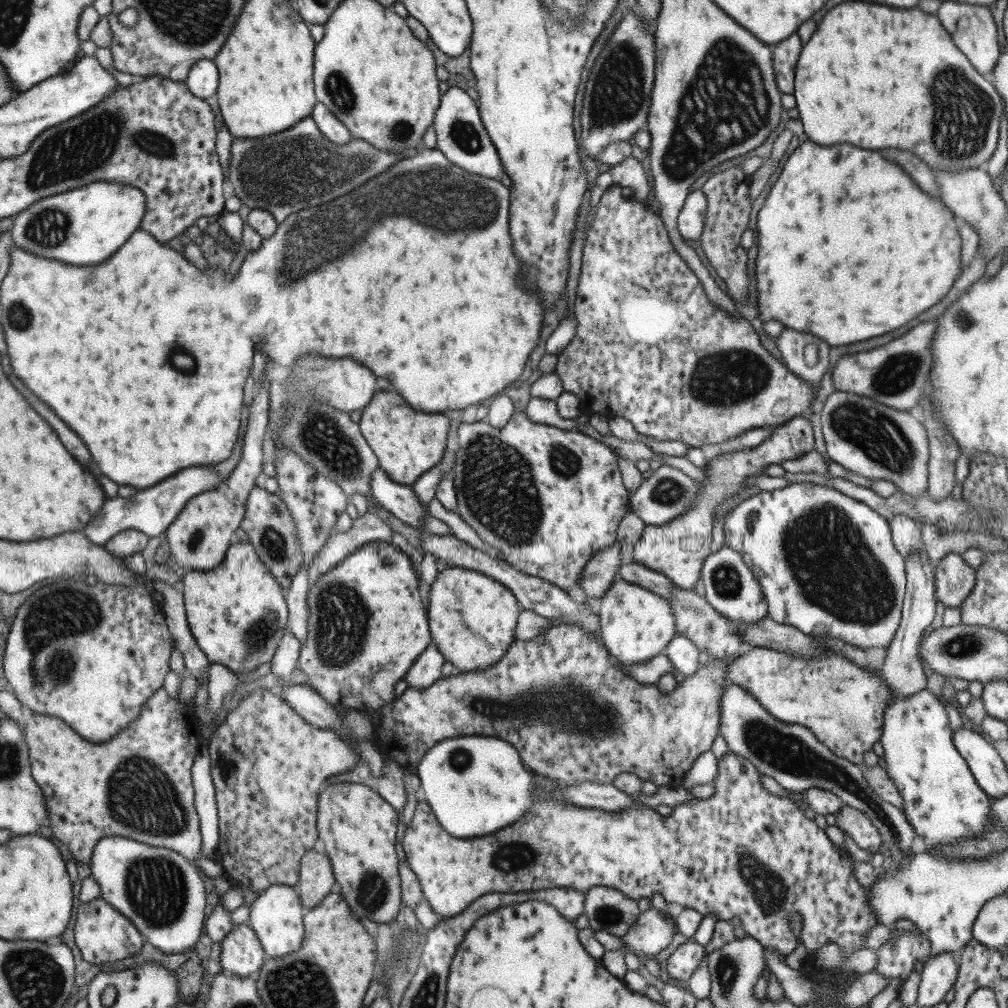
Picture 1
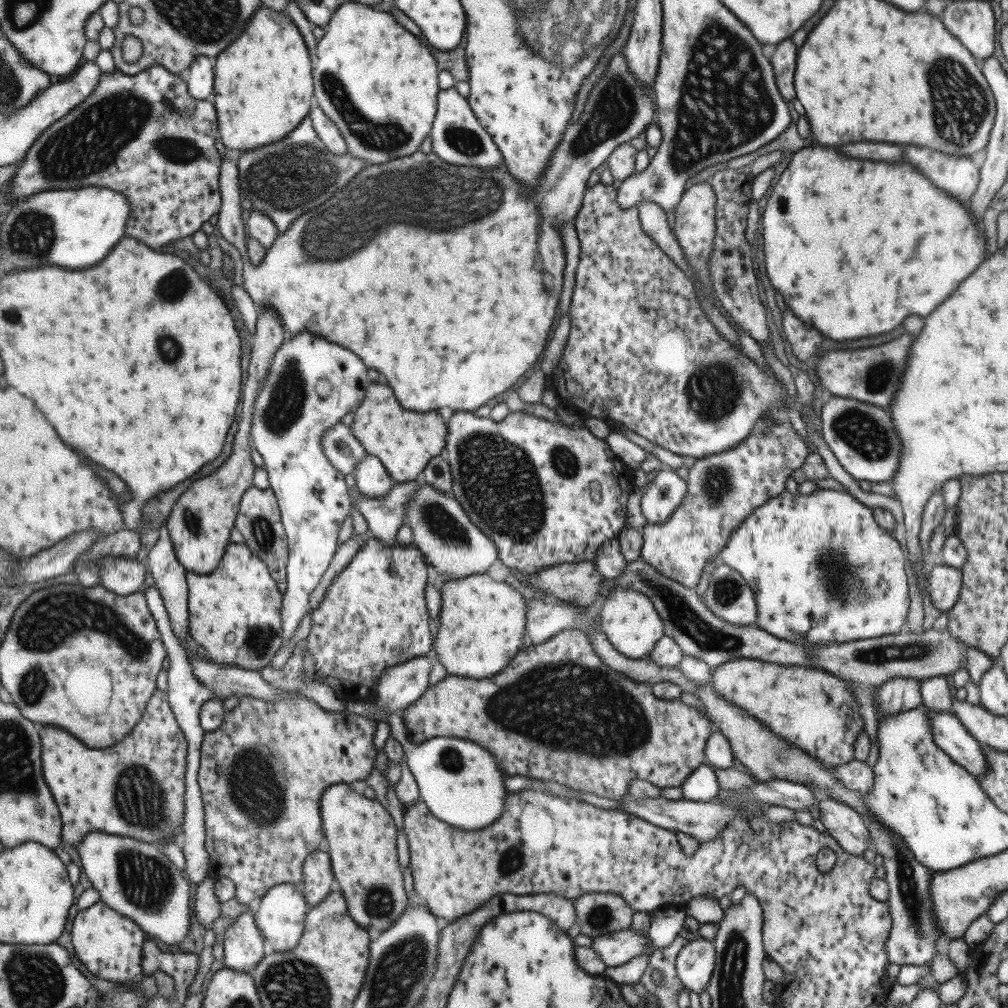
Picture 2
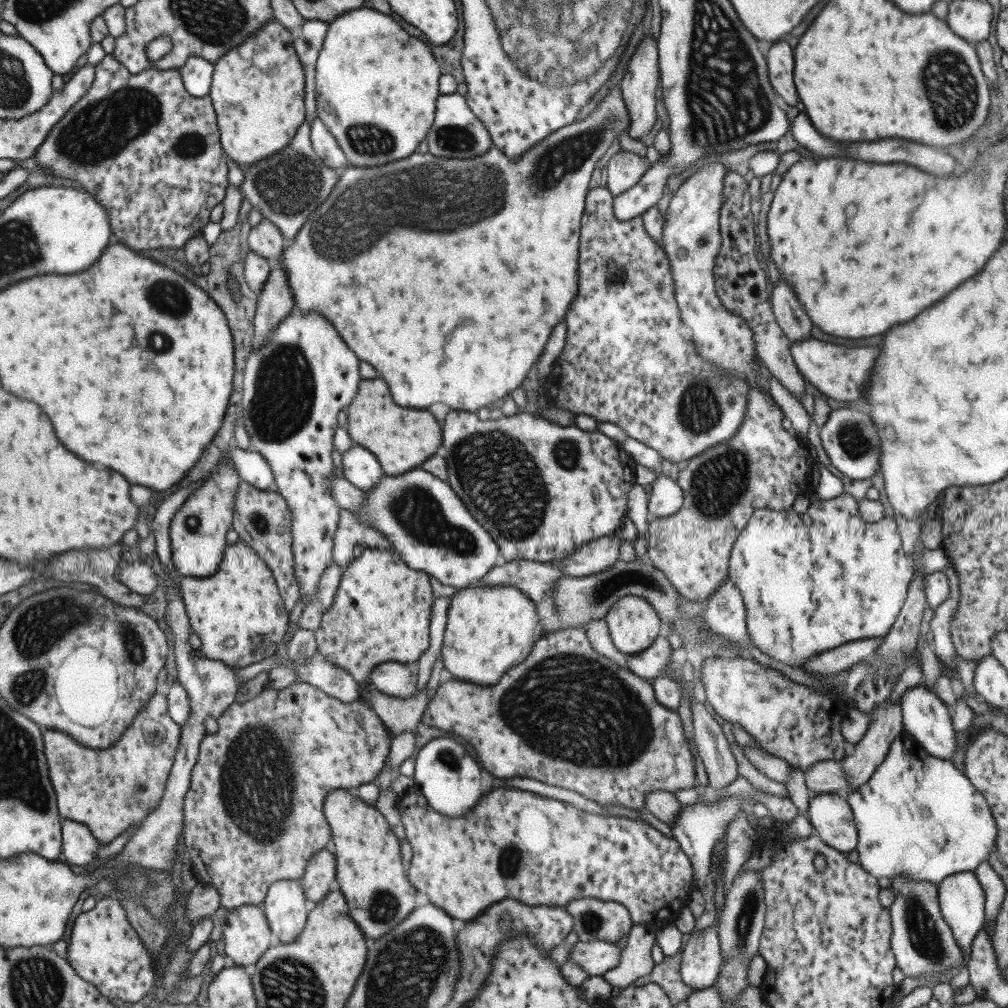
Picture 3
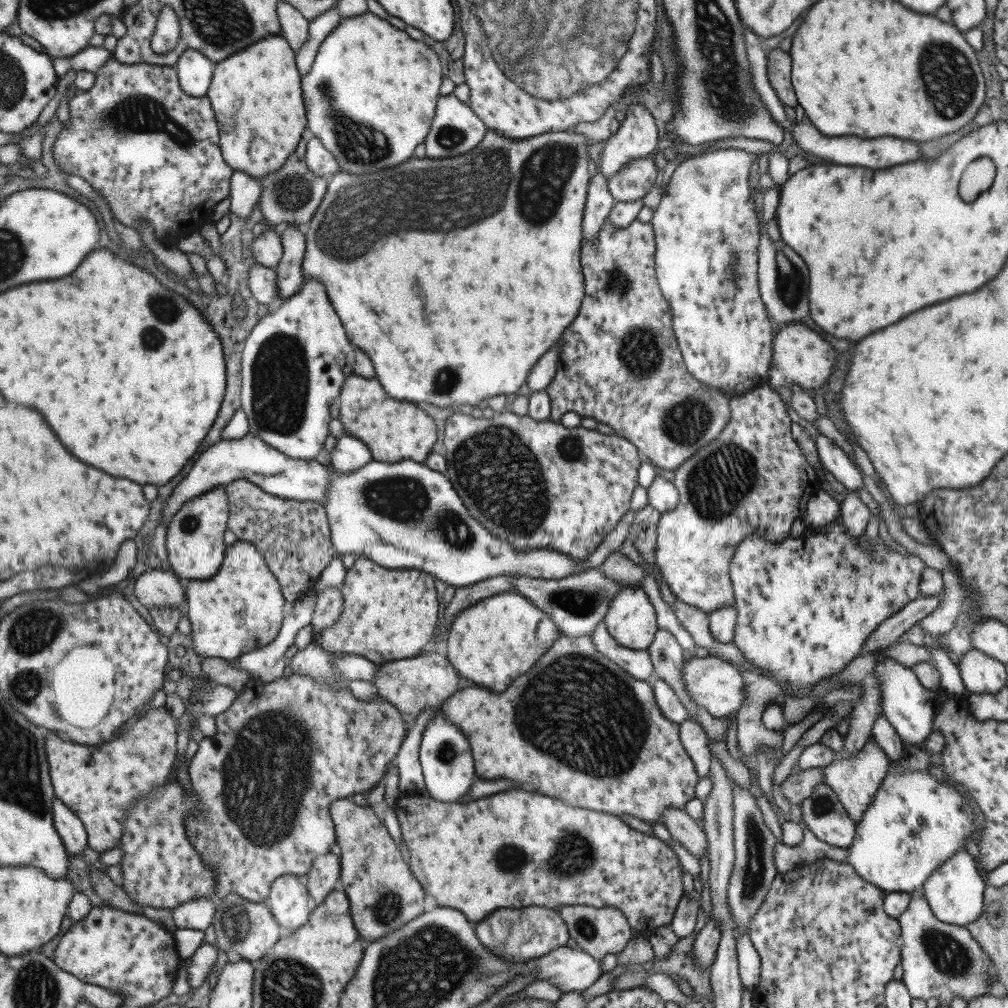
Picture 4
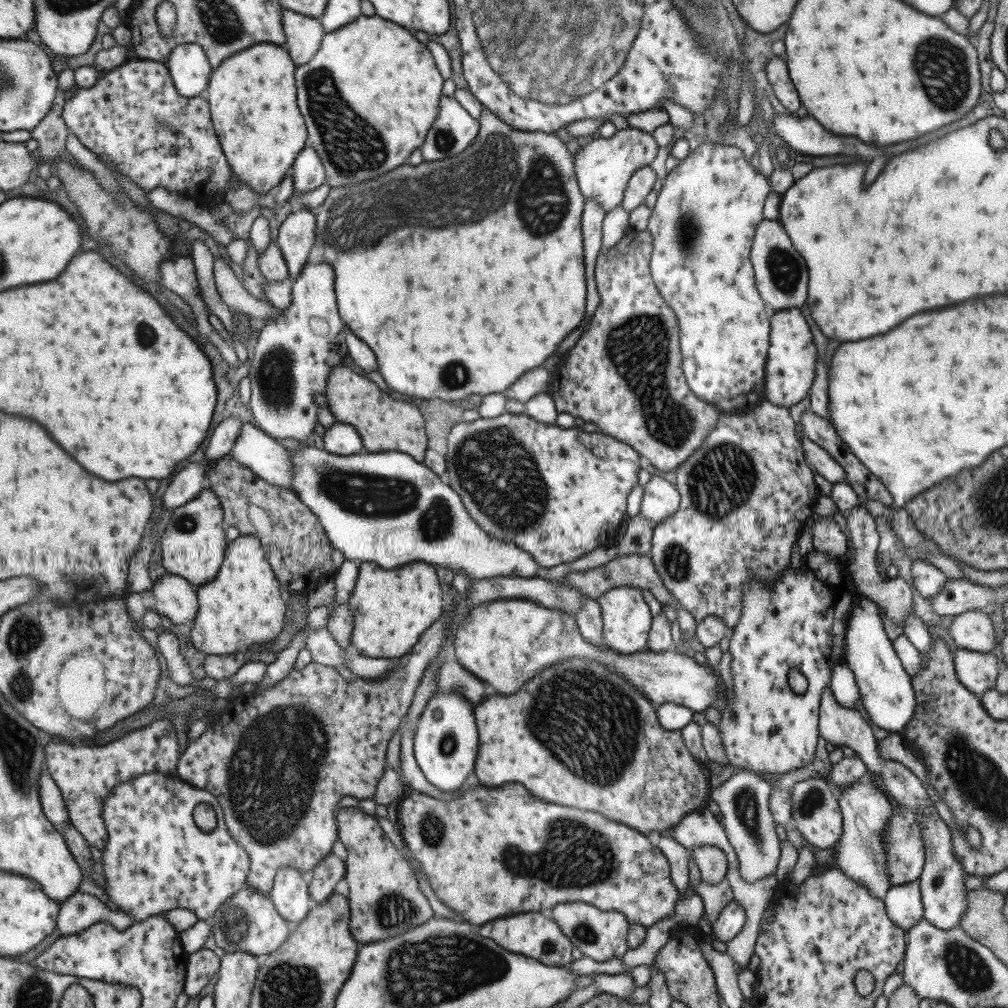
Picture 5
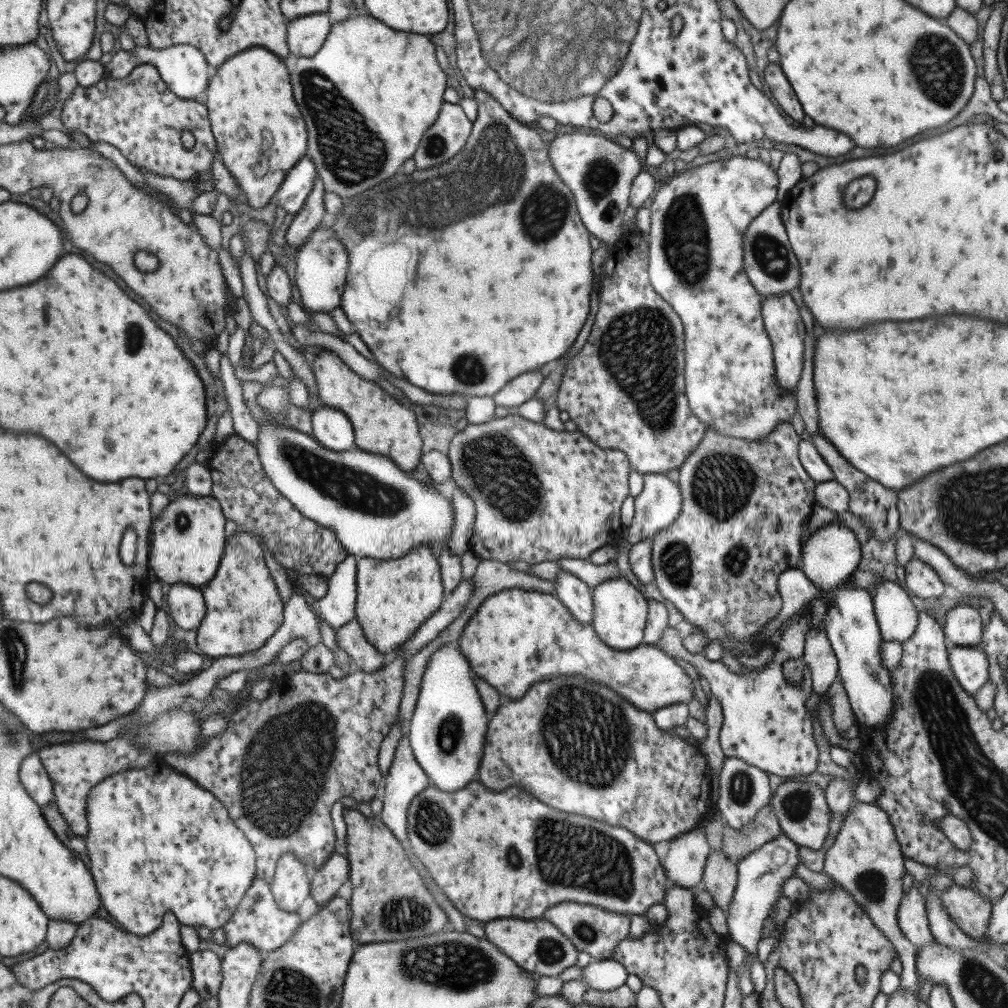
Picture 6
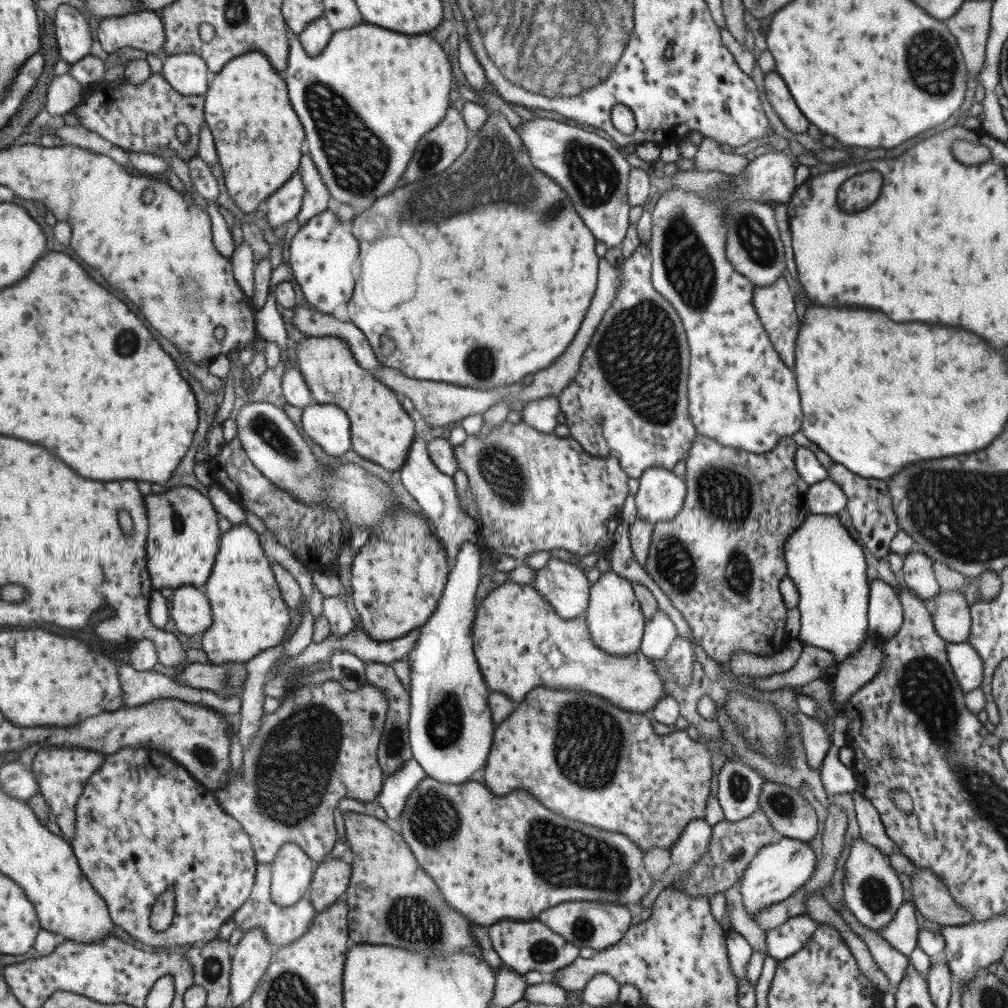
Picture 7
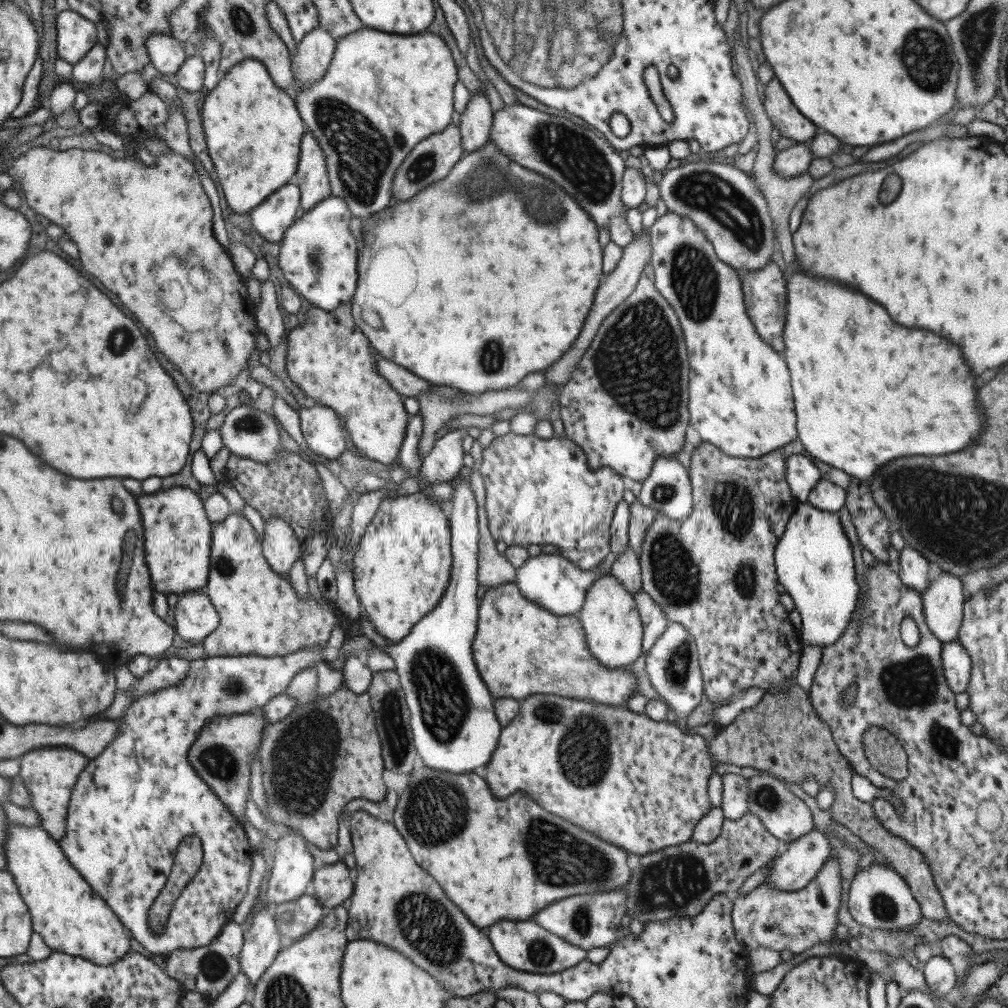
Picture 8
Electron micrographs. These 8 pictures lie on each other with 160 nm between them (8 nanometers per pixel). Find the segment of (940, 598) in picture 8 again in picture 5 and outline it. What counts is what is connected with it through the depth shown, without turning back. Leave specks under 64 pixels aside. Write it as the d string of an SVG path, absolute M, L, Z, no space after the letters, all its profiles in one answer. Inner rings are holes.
M984 610L953 615L948 634L957 648L981 653L989 653L997 642L990 617Z

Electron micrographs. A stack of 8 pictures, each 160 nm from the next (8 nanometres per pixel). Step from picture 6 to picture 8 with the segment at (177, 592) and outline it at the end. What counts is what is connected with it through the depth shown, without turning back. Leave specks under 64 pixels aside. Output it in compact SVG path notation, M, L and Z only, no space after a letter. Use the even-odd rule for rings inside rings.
M203 590L179 594L173 614L175 632L188 642L200 642L217 626L217 612Z

